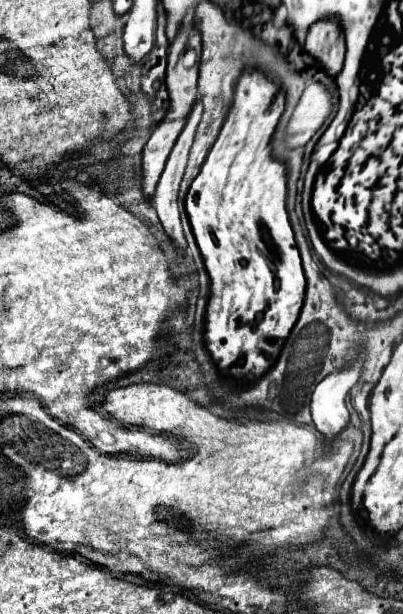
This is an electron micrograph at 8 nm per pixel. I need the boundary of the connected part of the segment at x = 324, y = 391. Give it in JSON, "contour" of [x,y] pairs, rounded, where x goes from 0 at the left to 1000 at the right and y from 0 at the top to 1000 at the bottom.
{"contour":[[[876,564],[876,580],[831,606],[811,609],[772,645],[772,674],[782,697],[826,713],[866,687],[866,668],[856,661],[861,638],[886,625],[896,603],[911,590],[911,567]]]}

